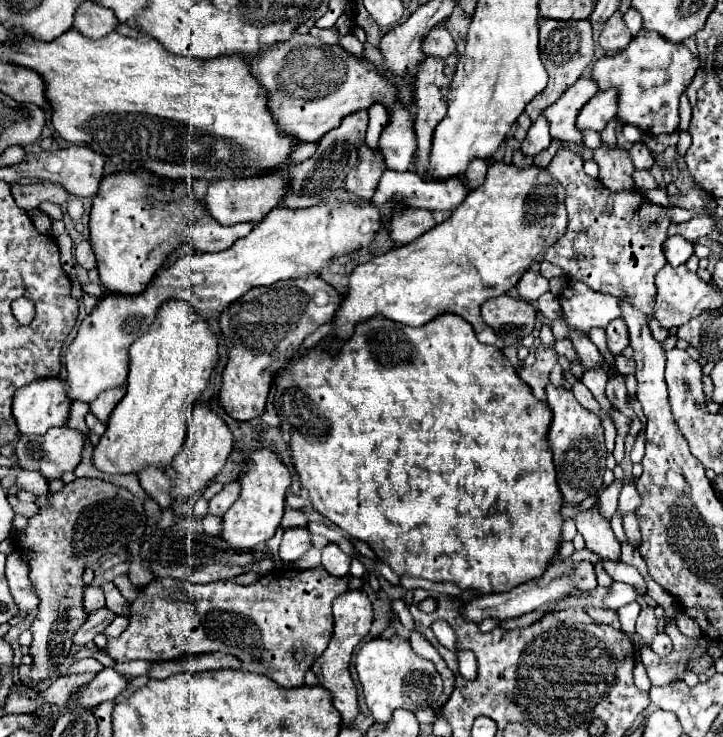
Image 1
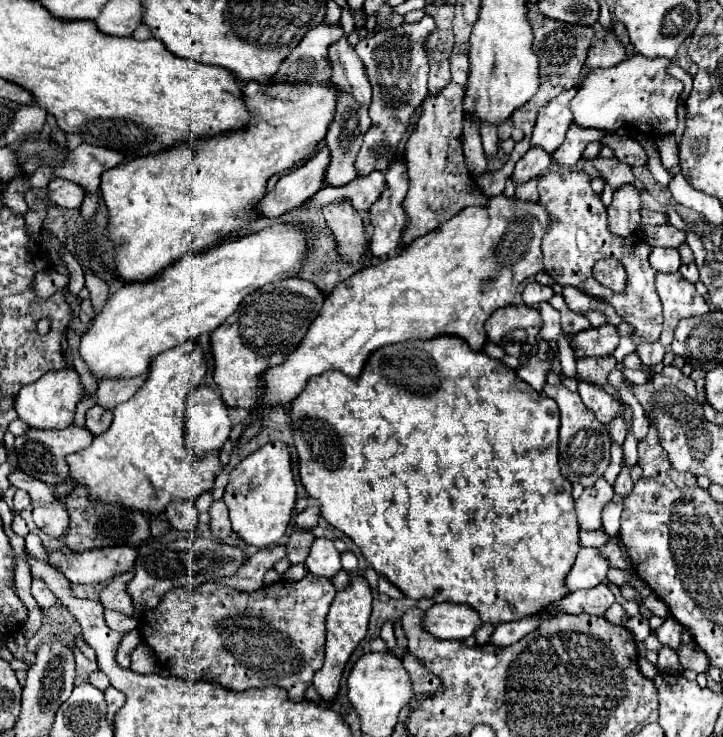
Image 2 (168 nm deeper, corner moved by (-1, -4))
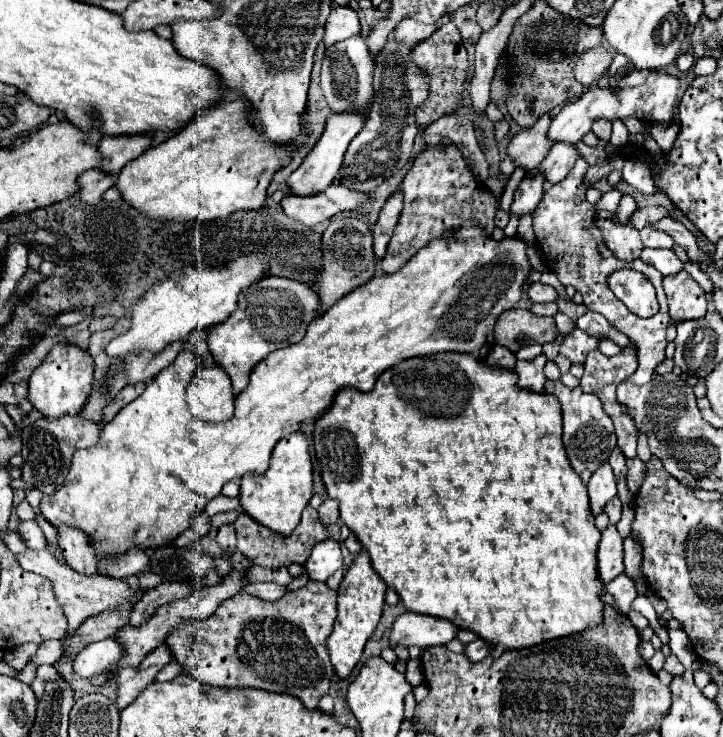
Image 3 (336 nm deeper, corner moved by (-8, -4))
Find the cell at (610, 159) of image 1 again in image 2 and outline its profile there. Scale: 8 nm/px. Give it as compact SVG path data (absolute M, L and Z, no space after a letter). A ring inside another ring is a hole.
M622 184L608 206L608 226L620 236L632 234L640 224L640 192L634 184Z

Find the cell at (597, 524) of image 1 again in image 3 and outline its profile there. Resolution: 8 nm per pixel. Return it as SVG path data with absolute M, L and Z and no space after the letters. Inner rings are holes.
M607 462L601 464L593 472L593 476L587 484L587 490L589 490L589 500L591 500L591 512L593 514L603 512L603 506L607 504L607 500L611 500L617 494L615 476L613 476L613 470Z

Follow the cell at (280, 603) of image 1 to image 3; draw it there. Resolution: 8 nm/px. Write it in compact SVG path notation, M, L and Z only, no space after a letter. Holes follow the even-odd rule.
M309 580L307 586L287 592L277 602L241 594L233 596L219 604L207 620L183 622L167 638L167 646L183 670L203 684L285 692L313 710L329 692L335 674L325 646L335 618L337 592L323 582Z

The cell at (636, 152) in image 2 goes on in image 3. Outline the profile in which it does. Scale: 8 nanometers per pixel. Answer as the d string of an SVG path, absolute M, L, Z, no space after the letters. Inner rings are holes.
M603 118L595 120L595 122L593 122L593 132L595 132L597 138L609 140L609 136L611 136L611 122L609 122L609 120L603 120Z

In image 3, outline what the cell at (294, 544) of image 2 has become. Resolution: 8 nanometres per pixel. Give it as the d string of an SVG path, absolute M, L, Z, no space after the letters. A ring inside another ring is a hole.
M311 506L305 508L299 526L291 534L271 532L269 528L251 520L251 516L247 516L245 512L239 514L239 518L235 520L233 526L235 526L235 532L237 532L237 550L245 558L249 558L251 564L257 564L257 566L263 566L263 568L281 568L281 566L291 566L291 564L303 564L311 556L313 546L329 538L327 528L321 524L321 520L317 516L317 510L311 508Z

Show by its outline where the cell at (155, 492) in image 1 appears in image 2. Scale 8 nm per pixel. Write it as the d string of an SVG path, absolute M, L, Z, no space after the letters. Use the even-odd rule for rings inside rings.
M172 500L166 506L164 516L178 530L194 530L196 524L198 524L198 512L196 512L196 508L194 508L194 504L190 504L186 500Z

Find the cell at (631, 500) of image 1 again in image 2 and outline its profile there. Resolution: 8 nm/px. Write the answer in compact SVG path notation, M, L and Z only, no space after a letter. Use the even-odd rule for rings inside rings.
M616 494L612 498L612 502L602 512L602 526L608 532L608 536L612 536L612 538L616 538L620 534L620 514L622 514L622 508L624 508L622 502L624 502L624 498Z

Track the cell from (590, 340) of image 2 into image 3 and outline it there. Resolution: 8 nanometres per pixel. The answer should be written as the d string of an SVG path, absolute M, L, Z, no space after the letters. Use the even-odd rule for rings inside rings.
M575 328L567 338L565 342L561 344L561 350L559 354L569 358L573 364L583 364L583 360L587 358L587 352L595 350L599 344L599 338L593 338L589 334L585 334L583 330Z

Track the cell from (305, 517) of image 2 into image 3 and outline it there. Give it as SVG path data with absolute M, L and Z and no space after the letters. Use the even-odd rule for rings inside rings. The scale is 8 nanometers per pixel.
M325 500L325 504L319 508L319 520L327 524L335 524L339 520L339 502L337 500Z

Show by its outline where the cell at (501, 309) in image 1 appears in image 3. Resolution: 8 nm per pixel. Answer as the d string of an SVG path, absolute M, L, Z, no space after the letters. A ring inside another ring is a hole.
M511 310L511 312L503 312L503 316L499 316L499 324L495 324L495 342L509 348L511 352L517 352L529 344L547 344L553 342L557 336L557 326L553 318L545 318L545 316L535 316L531 310Z

